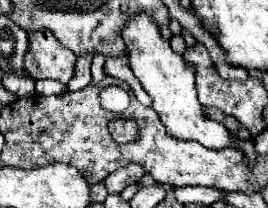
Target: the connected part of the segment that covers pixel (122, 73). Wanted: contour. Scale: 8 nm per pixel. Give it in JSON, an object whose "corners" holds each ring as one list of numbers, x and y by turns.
{"corners":[[118,57,118,59,106,59,104,73,122,81,126,81,131,90,134,91,136,99,138,99,144,107,150,107,150,97,148,97,148,95,146,95,146,91,142,89,142,85,134,76,132,69,130,69,130,65,128,65,128,61,126,61,124,57]]}

